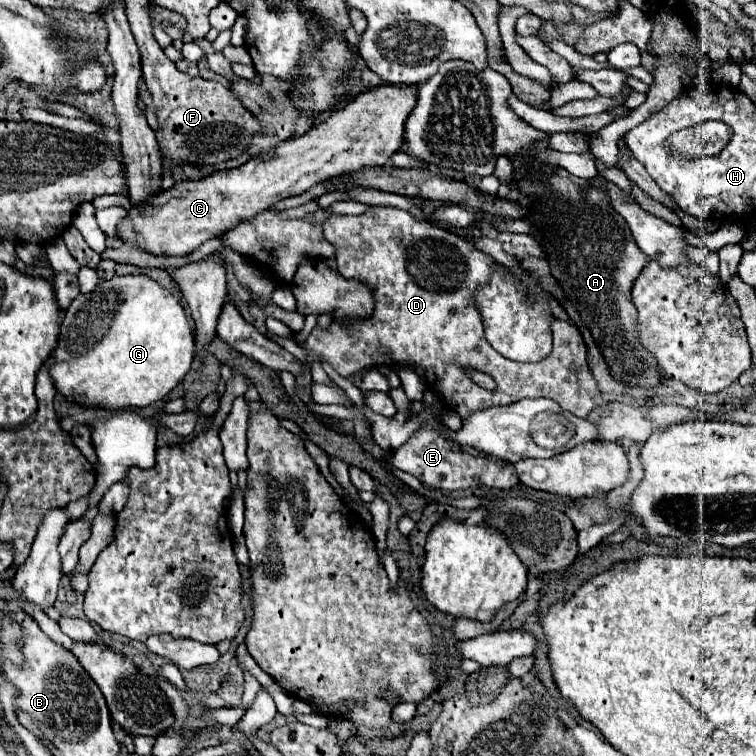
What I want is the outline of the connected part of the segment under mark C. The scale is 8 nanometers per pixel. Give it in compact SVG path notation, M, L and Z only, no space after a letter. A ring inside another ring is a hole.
M381 85L349 101L343 101L331 111L331 115L323 123L309 129L303 137L287 139L281 145L273 147L271 151L255 155L253 159L249 159L245 165L237 169L217 171L201 181L179 181L171 189L155 197L151 205L143 207L143 213L139 213L139 209L133 207L131 215L127 215L119 227L119 239L123 243L135 243L137 247L141 247L143 251L151 255L189 255L203 241L223 233L229 227L235 227L241 219L255 217L285 197L301 195L313 185L323 183L323 179L331 179L341 173L351 173L351 171L359 171L367 167L383 167L387 165L387 159L403 145L405 119L413 111L415 101L417 101L415 85L407 85L407 87Z

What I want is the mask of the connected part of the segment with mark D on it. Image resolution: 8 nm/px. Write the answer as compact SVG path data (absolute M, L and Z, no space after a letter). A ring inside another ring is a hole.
M371 207L359 217L331 215L327 219L327 225L323 225L323 235L331 245L335 245L337 271L347 279L363 281L375 293L377 305L371 319L355 321L349 327L341 323L331 323L327 331L315 327L305 341L305 349L315 361L327 359L341 377L379 365L417 365L423 369L427 389L443 397L443 401L453 411L457 411L463 421L475 411L497 405L511 405L525 397L553 399L561 405L561 409L573 413L575 417L587 417L593 411L593 397L599 395L599 389L587 365L587 347L583 343L583 337L571 323L563 319L553 319L553 351L539 363L517 363L505 359L487 343L479 309L473 303L473 293L491 277L493 259L487 253L475 249L469 241L455 237L453 233L435 227L429 221L417 221L409 211L401 211L395 207ZM461 367L473 367L477 371L489 373L497 381L497 389L481 389L461 371Z

